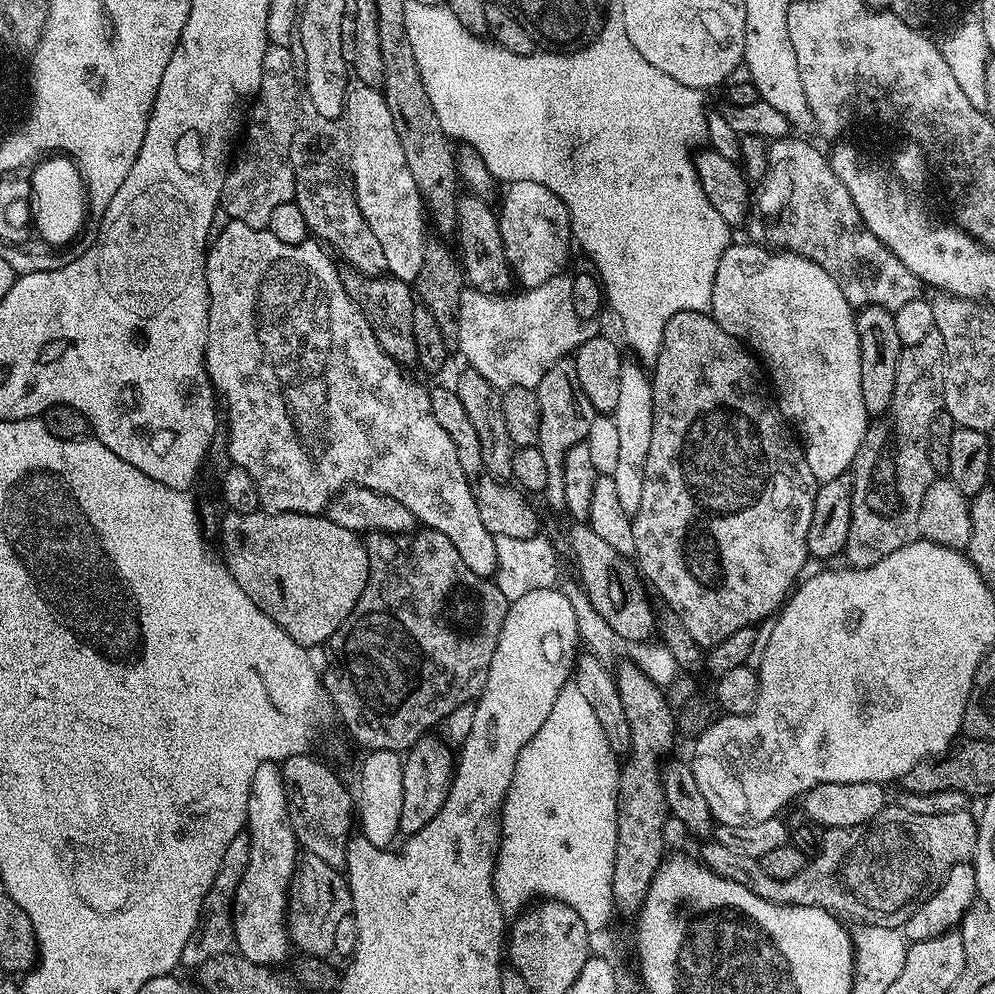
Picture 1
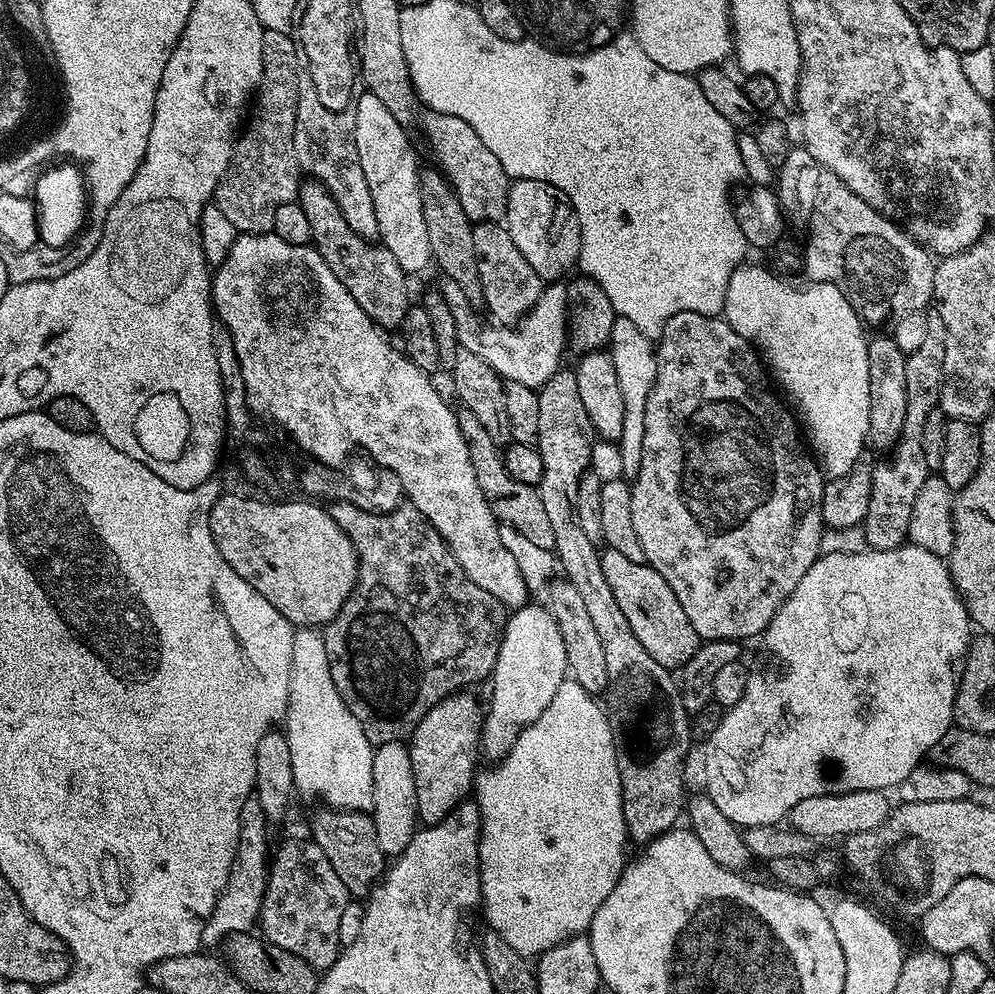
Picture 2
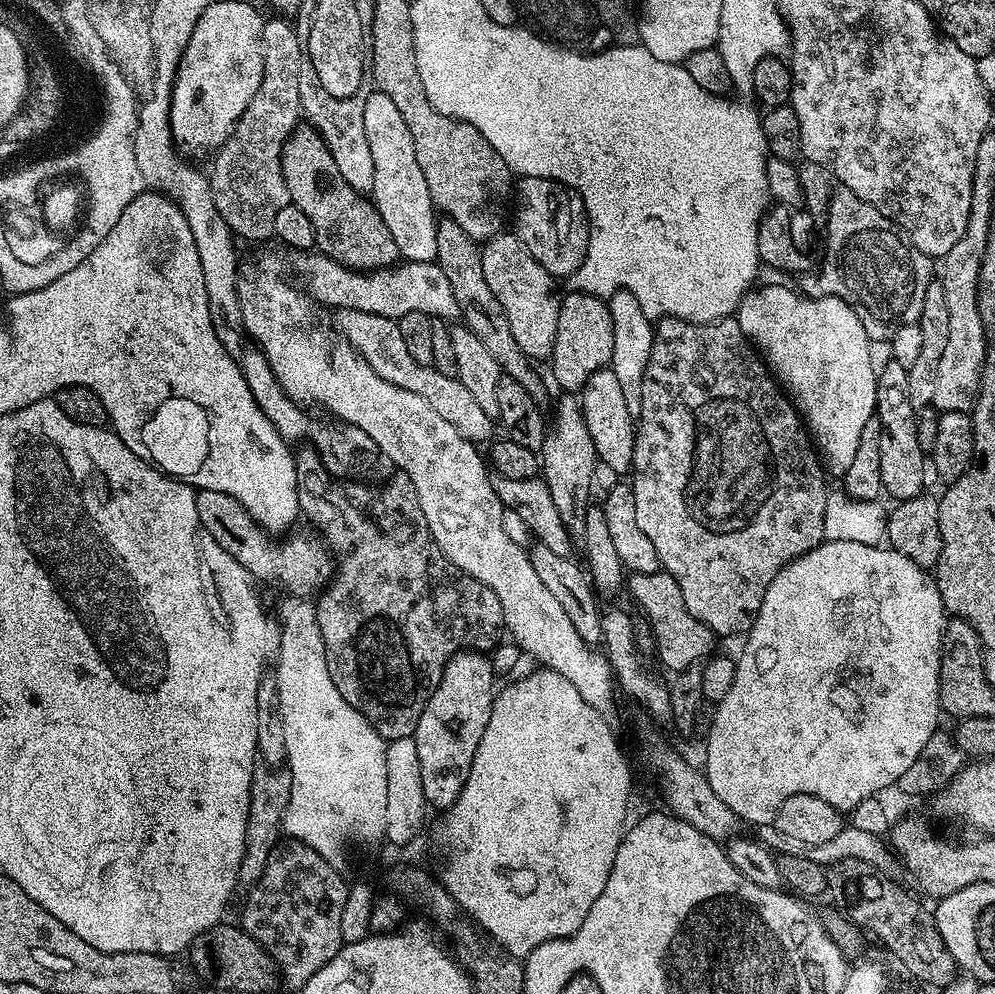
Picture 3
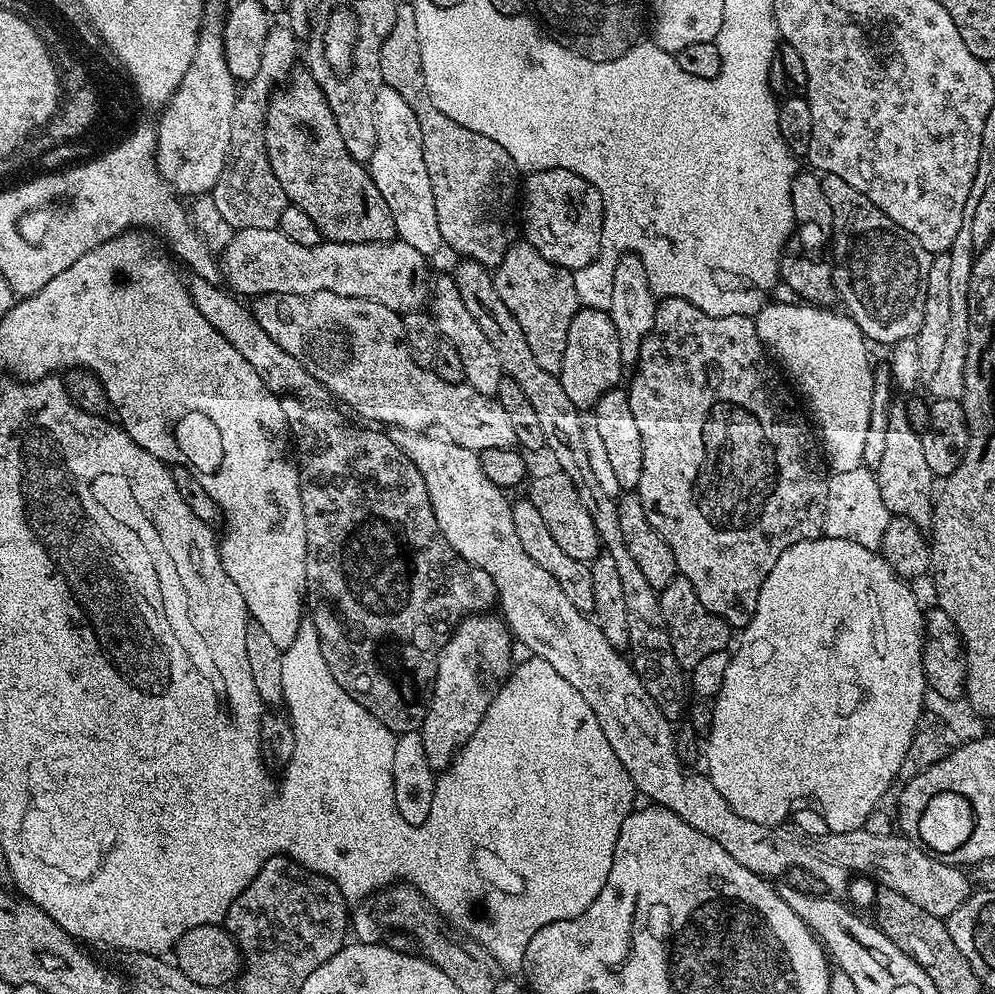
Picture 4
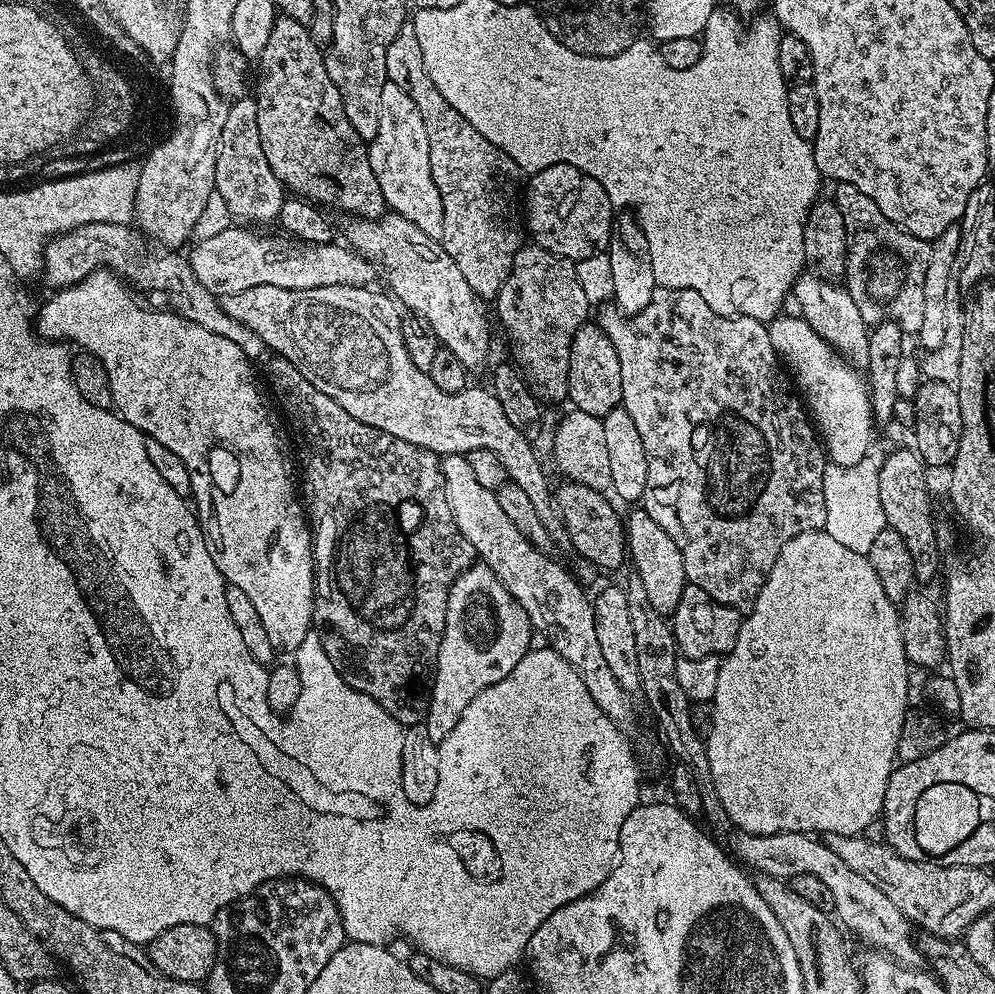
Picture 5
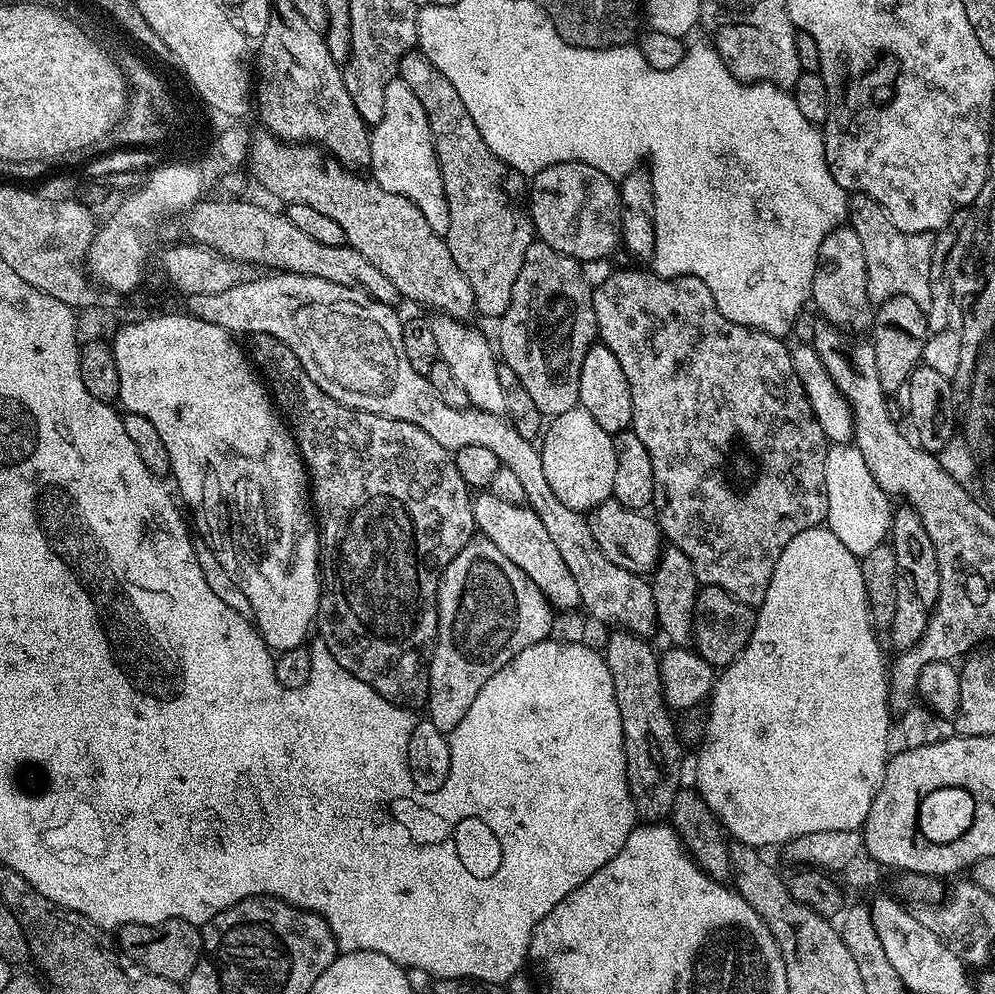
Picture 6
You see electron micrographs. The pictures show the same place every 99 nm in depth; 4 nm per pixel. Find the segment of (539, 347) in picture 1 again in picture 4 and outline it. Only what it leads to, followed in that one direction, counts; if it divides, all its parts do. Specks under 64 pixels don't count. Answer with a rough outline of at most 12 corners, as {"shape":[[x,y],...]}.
{"shape":[[244,227],[220,257],[242,298],[326,292],[403,314],[428,258],[399,238],[303,246]]}

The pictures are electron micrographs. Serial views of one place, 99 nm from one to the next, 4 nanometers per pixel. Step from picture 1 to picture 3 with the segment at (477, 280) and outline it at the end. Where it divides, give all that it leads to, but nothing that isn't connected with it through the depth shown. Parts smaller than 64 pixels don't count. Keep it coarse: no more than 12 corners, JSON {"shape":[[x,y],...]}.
{"shape":[[508,230],[483,241],[486,283],[514,342],[547,361],[557,277]]}

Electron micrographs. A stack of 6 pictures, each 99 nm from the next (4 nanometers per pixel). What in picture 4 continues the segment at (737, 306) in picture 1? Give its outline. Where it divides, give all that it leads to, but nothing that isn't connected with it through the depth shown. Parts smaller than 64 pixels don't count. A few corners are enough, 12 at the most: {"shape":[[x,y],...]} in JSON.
{"shape":[[768,302],[761,344],[827,467],[863,465],[874,364],[851,316]]}

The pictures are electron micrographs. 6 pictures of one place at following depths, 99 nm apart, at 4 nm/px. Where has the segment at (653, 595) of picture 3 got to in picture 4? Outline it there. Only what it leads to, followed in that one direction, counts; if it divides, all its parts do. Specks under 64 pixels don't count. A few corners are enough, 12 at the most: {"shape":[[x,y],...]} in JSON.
{"shape":[[677,574],[658,595],[684,670],[725,651],[733,629]]}

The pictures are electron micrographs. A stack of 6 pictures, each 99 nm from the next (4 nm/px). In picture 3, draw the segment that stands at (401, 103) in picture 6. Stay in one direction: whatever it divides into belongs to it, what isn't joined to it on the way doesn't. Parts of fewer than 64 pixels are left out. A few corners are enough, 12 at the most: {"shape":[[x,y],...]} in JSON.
{"shape":[[366,98],[370,199],[405,261],[435,261],[437,209],[398,106]]}

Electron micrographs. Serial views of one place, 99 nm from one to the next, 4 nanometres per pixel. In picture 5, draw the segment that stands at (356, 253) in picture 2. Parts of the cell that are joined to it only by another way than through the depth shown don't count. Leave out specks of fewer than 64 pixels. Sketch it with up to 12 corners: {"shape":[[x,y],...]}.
{"shape":[[277,15],[254,93],[285,189],[386,205],[309,25]]}

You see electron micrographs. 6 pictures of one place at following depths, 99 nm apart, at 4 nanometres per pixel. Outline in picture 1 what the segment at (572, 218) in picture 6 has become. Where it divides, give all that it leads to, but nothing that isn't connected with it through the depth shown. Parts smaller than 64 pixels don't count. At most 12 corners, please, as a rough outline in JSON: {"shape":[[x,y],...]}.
{"shape":[[538,182],[498,204],[504,257],[525,289],[565,271],[568,207]]}

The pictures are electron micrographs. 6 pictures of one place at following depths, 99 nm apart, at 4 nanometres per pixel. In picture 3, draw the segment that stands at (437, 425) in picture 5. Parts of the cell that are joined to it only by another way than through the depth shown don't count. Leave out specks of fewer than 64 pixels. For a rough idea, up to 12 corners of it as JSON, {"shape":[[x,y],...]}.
{"shape":[[335,314],[337,333],[386,382],[426,398],[473,442],[493,417],[455,376],[414,362],[395,319]]}

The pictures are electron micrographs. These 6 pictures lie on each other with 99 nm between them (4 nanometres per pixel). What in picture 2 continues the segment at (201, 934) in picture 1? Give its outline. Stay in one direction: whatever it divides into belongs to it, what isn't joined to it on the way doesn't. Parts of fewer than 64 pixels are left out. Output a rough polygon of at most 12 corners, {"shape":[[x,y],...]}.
{"shape":[[240,806],[238,850],[202,930],[212,950],[252,932],[268,885],[268,815]]}

